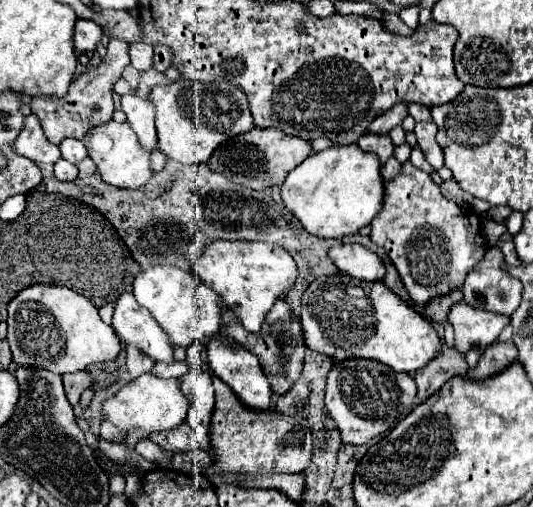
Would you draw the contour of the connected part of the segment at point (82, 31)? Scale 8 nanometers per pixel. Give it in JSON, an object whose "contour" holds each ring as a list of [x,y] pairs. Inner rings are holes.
{"contour":[[[79,18],[75,24],[75,48],[81,52],[93,52],[95,46],[101,42],[101,28],[93,20]]]}

